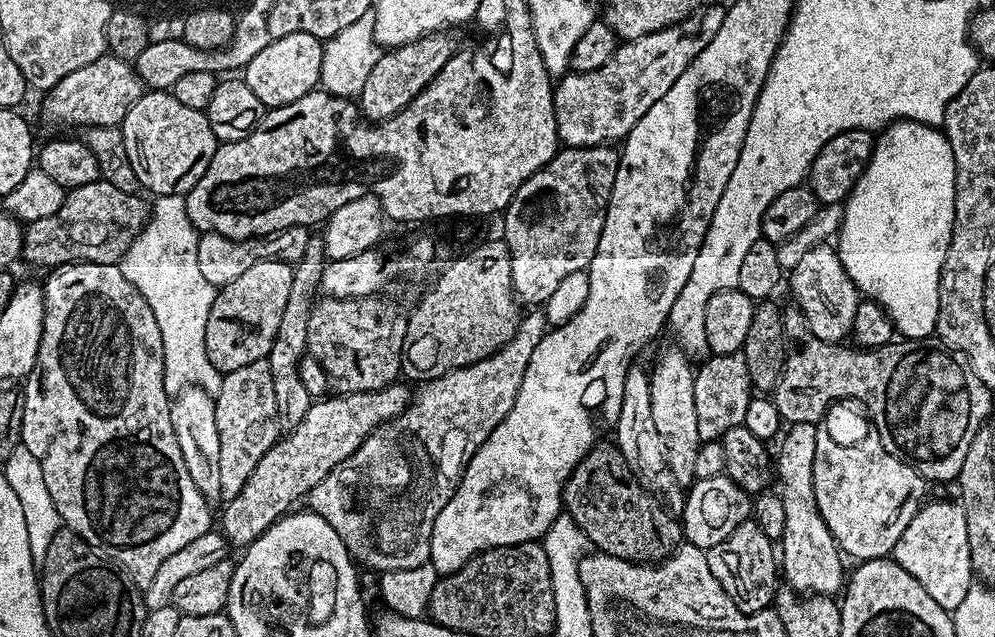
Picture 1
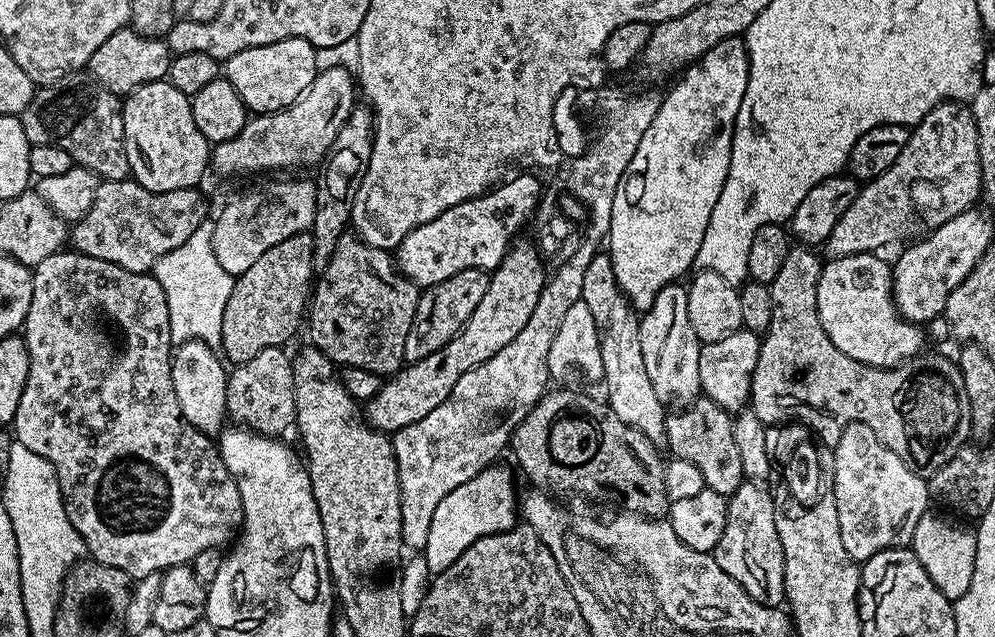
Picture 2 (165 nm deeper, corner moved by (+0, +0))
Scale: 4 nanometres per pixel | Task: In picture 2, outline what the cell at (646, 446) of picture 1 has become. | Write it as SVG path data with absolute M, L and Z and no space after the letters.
M606 252L597 253L583 272L580 297L586 302L599 330L600 349L606 386L606 402L622 422L645 432L657 448L668 445L665 417L656 415L662 402L647 377L643 361L639 317L633 312L627 296L614 277L612 257Z

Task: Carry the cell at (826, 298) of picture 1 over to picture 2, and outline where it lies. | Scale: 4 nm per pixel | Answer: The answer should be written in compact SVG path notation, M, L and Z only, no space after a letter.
M859 252L853 256L829 259L820 269L814 307L822 330L828 335L830 342L834 342L839 352L868 364L871 368L899 368L905 362L911 361L908 360L911 356L919 354L924 336L917 325L903 319L896 311L896 301L892 298L892 264L879 260L880 258L871 252Z

